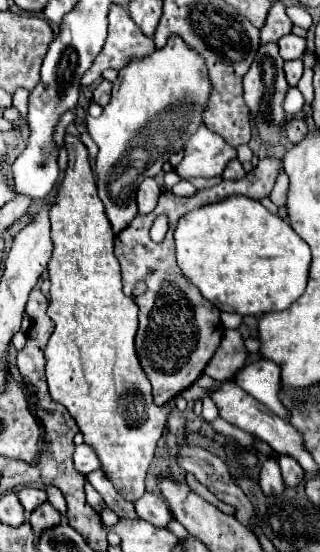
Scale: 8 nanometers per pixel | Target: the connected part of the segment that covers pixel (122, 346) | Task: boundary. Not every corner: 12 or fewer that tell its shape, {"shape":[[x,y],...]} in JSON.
{"shape":[[88,149],[50,207],[44,351],[126,501],[174,401],[152,403]]}

